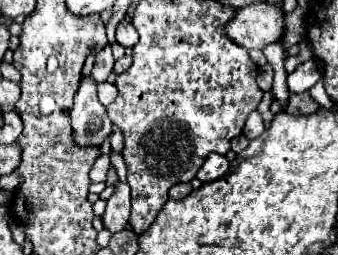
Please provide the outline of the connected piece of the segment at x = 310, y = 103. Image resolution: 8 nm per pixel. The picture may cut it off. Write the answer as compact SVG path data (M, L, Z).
M302 92L302 94L290 94L286 112L290 116L302 116L302 114L314 114L318 108L320 106L312 100L312 96L308 92Z

